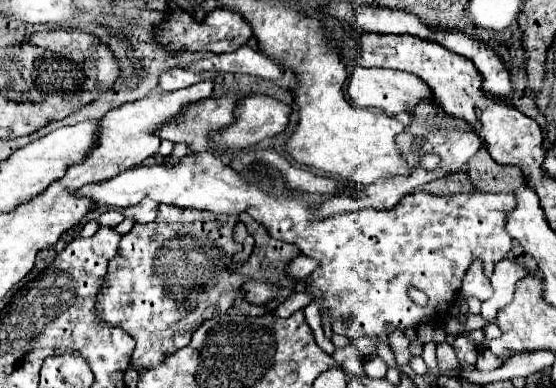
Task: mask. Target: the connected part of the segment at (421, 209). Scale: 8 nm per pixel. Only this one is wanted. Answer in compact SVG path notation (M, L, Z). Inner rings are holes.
M211 152L199 154L199 164L191 164L187 156L175 166L167 168L165 164L157 166L137 166L131 170L125 170L117 174L111 180L85 184L83 188L75 190L77 196L91 198L97 206L117 206L117 208L129 208L139 204L145 196L153 198L161 204L175 204L181 208L197 208L197 210L209 210L217 214L241 214L247 212L251 218L261 222L269 228L271 236L277 240L287 240L293 244L299 244L301 252L305 256L315 256L319 260L319 268L313 270L309 276L309 292L313 296L325 294L325 302L321 310L329 310L333 318L333 332L343 334L347 338L357 336L381 336L387 342L385 336L385 324L393 324L397 328L417 326L421 318L427 314L433 314L433 318L445 316L451 308L451 302L455 300L457 290L461 288L461 280L475 256L483 260L485 274L493 274L493 266L507 256L507 252L513 248L513 238L507 234L505 224L509 212L515 210L517 200L515 194L455 194L455 196L433 196L427 192L409 194L405 196L393 210L375 210L375 208L363 208L355 212L343 212L333 214L321 220L315 220L317 212L321 210L321 202L311 202L301 196L275 196L263 190L257 184L247 182L239 172L235 172L231 166L223 166L219 156L213 156ZM417 288L429 296L429 304L419 306L415 304L407 290ZM343 316L353 316L353 324L345 324Z

